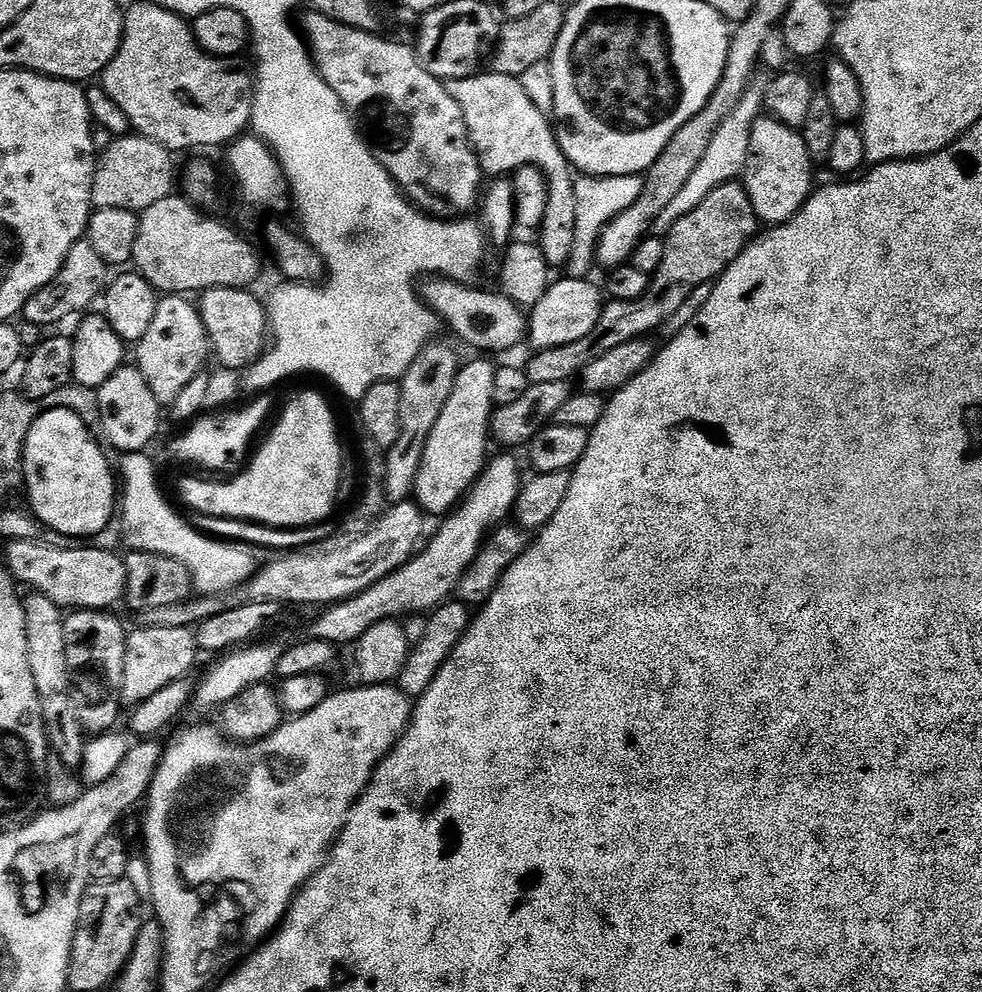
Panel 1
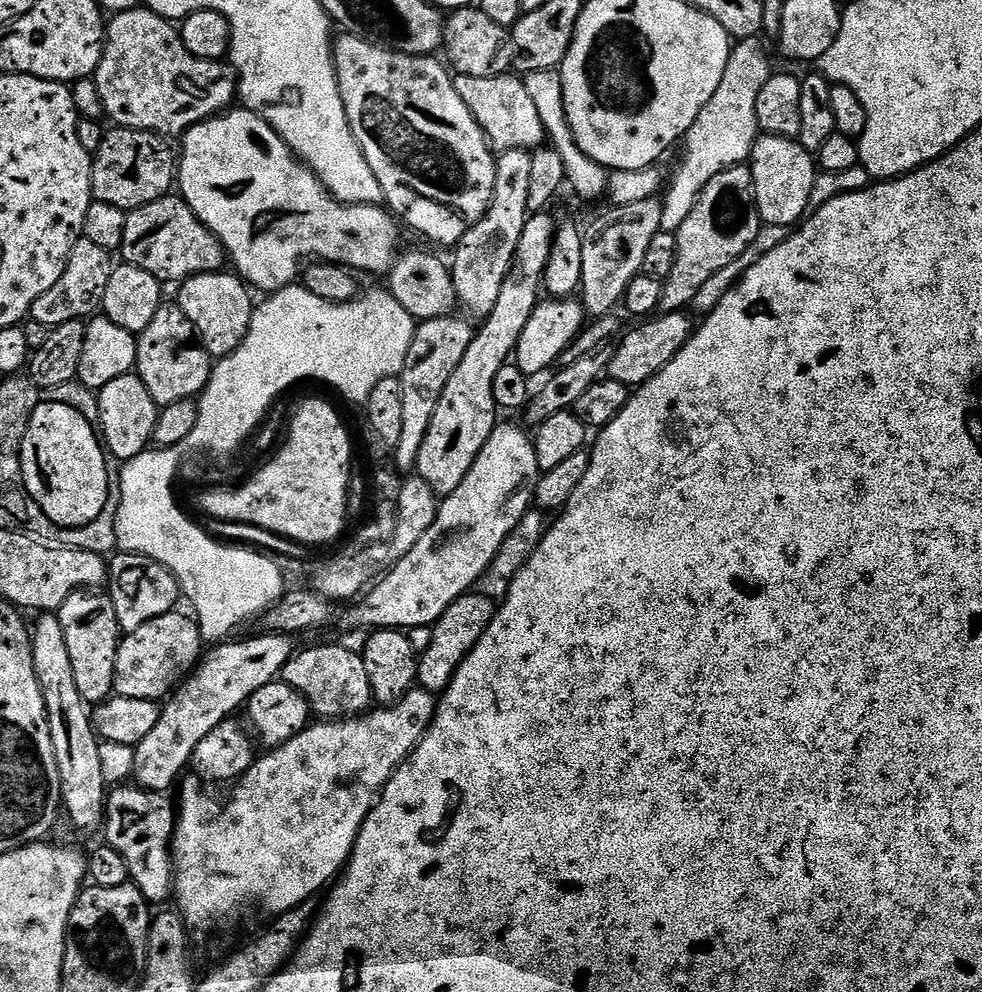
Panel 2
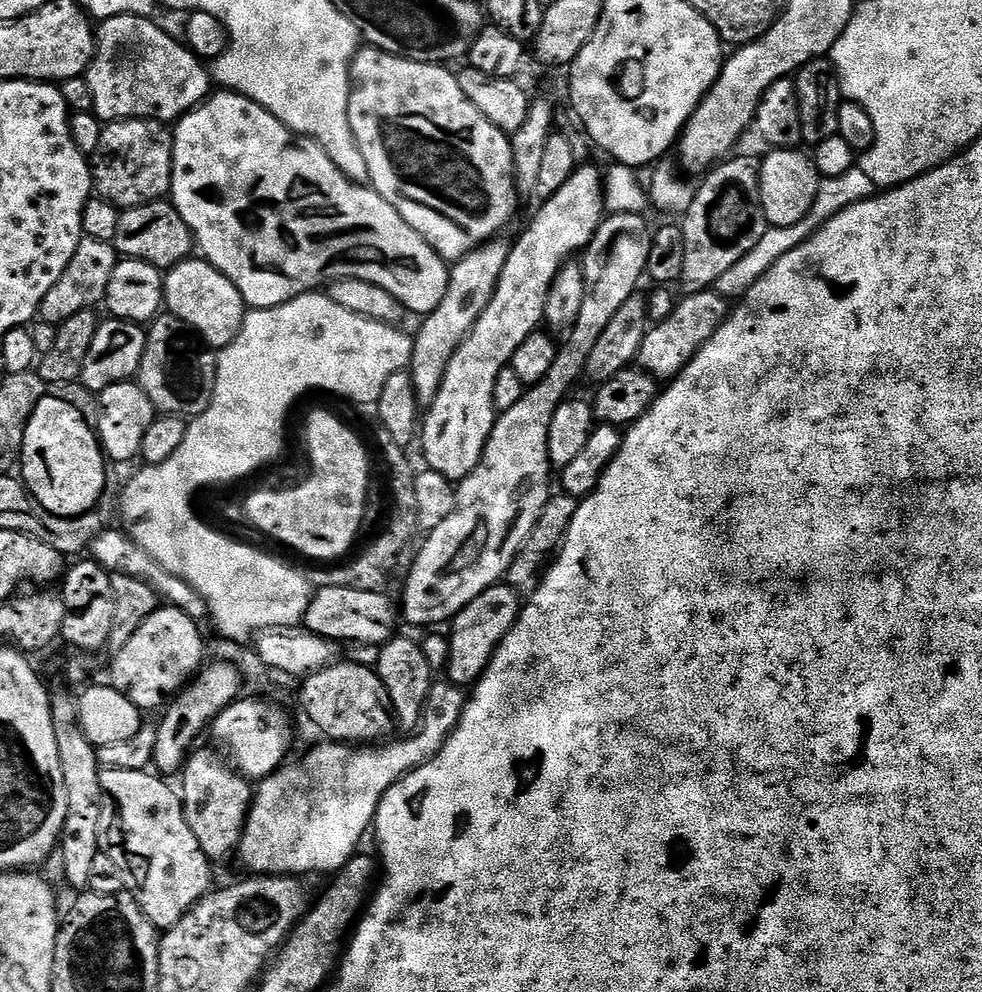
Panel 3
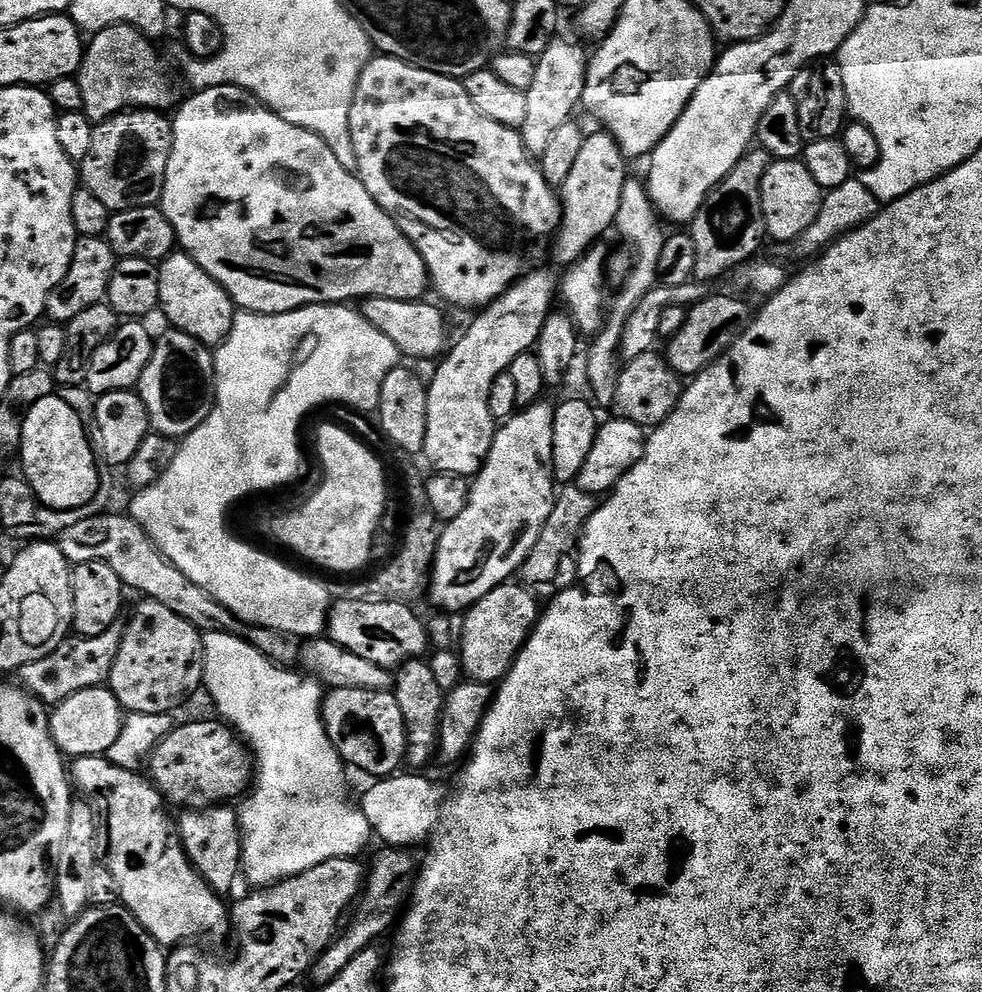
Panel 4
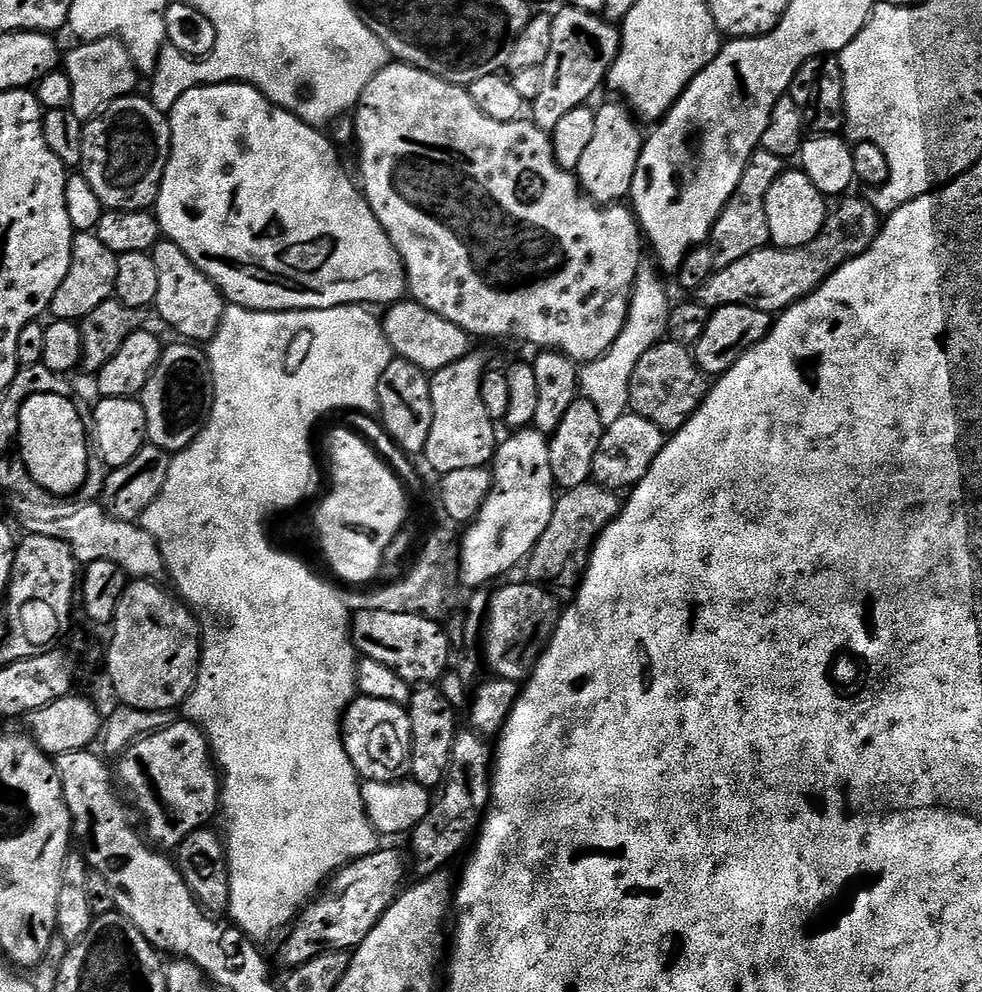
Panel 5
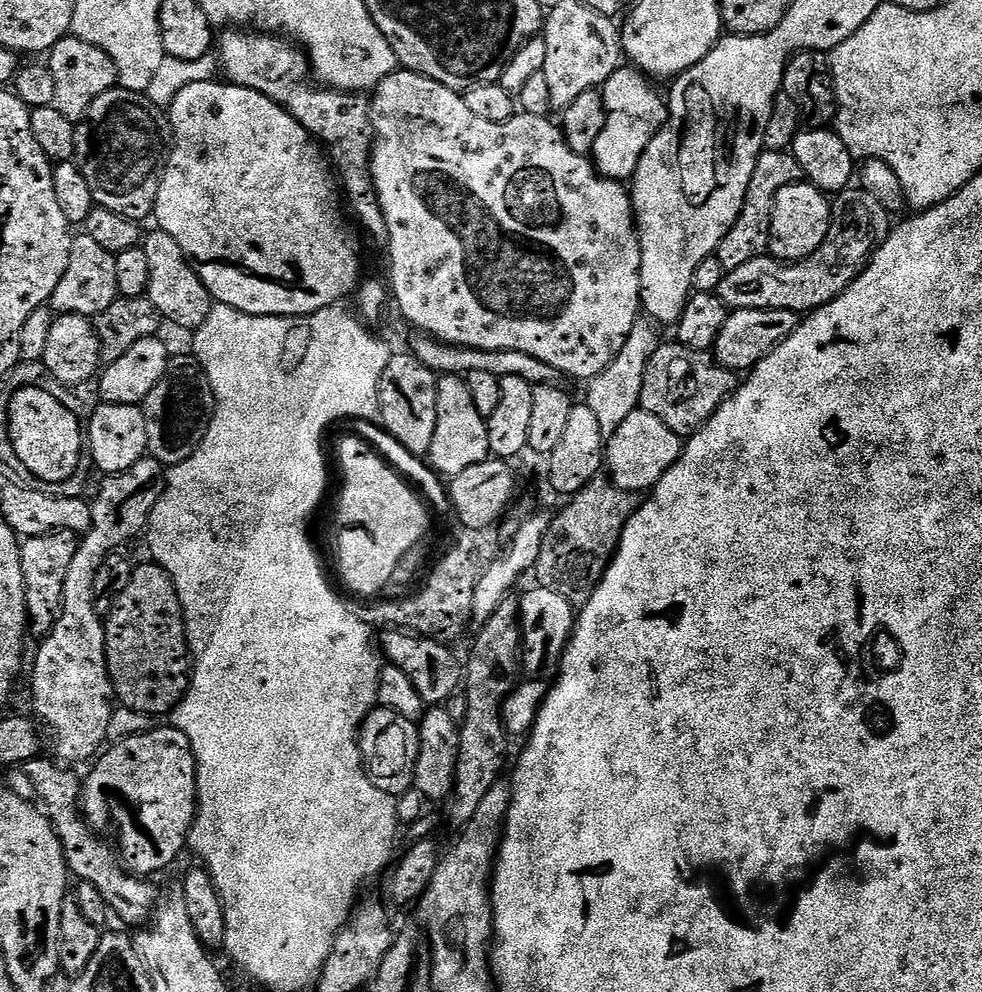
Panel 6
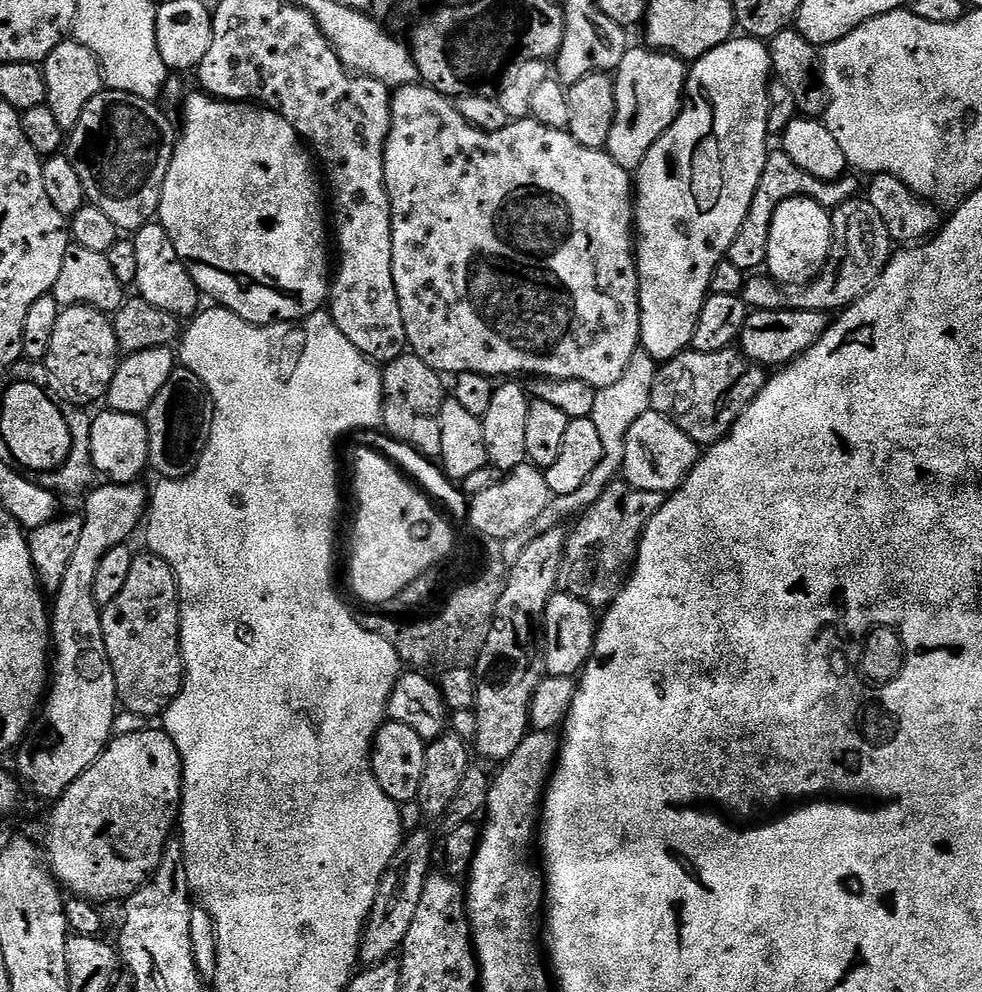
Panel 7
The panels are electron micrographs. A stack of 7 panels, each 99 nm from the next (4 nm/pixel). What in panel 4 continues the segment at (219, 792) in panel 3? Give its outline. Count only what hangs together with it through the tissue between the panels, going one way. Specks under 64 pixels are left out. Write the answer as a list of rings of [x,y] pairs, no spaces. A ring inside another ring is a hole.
[[[209,806],[184,810],[181,813],[181,816],[178,816],[178,831],[184,853],[188,855],[196,873],[216,891],[216,895],[227,897],[226,894],[235,886],[236,879],[241,879],[244,862],[237,809],[232,806]]]

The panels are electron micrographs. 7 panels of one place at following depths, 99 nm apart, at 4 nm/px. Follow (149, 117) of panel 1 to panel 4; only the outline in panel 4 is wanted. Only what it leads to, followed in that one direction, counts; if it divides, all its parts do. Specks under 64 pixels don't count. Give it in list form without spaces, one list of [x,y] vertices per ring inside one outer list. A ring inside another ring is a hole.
[[[129,24],[103,28],[87,41],[78,79],[82,86],[83,113],[89,120],[109,120],[117,112],[133,108],[168,110],[177,103],[172,76],[159,50],[152,44],[155,43],[149,37]]]

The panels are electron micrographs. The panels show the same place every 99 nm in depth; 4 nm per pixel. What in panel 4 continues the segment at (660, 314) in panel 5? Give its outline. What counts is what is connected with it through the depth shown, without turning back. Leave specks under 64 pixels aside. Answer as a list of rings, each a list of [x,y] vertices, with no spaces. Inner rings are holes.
[[[634,176],[629,177],[622,190],[622,203],[618,208],[618,218],[614,226],[622,237],[631,242],[633,246],[630,246],[636,257],[633,261],[632,272],[627,276],[627,282],[621,285],[620,294],[613,297],[603,329],[593,337],[591,341],[593,344],[586,358],[586,376],[597,400],[595,403],[599,407],[608,408],[612,405],[620,369],[619,349],[622,332],[630,320],[630,314],[637,308],[638,302],[659,283],[657,268],[668,237],[660,223],[662,223],[661,217],[652,205],[645,183],[641,179],[640,181],[636,180]]]

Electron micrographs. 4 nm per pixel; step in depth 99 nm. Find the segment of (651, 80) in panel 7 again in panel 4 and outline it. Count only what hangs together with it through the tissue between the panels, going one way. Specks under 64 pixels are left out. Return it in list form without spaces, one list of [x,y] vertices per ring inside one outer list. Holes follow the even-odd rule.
[[[596,130],[596,133],[585,135],[582,151],[578,153],[578,158],[574,162],[574,170],[570,170],[570,178],[566,178],[564,187],[559,189],[558,195],[562,205],[562,215],[560,217],[560,227],[558,235],[554,240],[554,256],[563,266],[571,266],[597,243],[596,240],[604,231],[611,229],[618,218],[618,208],[622,203],[622,190],[629,180],[630,171],[626,165],[624,151],[618,146],[616,139],[609,132]]]

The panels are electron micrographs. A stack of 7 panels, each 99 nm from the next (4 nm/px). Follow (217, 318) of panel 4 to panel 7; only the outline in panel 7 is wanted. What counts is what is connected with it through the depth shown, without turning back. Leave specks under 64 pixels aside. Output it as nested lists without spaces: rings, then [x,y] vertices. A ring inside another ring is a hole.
[[[159,222],[142,226],[131,237],[134,251],[138,253],[138,278],[134,288],[138,290],[139,299],[150,302],[150,306],[158,306],[158,310],[166,310],[177,318],[191,318],[201,311],[202,293],[194,278],[188,273],[188,267],[178,258],[178,250],[174,250],[174,242],[170,242],[170,234]]]

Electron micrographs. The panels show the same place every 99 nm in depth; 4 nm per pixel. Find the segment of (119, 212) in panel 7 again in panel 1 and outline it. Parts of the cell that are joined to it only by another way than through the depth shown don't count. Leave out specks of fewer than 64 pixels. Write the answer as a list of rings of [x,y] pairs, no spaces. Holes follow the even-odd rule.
[[[139,134],[118,136],[105,152],[99,153],[96,161],[96,173],[92,179],[92,207],[106,210],[130,210],[137,214],[146,211],[154,202],[162,202],[162,198],[173,195],[172,183],[177,183],[178,172],[172,169],[173,153],[158,142]]]

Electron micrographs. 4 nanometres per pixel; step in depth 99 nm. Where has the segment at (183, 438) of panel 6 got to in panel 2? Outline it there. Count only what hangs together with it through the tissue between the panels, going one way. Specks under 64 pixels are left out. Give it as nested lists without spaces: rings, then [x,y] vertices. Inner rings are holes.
[[[161,303],[158,314],[150,321],[146,330],[138,333],[136,342],[135,375],[150,390],[150,398],[160,408],[168,408],[174,402],[196,400],[210,382],[214,357],[200,347],[190,318],[182,314],[179,303]]]

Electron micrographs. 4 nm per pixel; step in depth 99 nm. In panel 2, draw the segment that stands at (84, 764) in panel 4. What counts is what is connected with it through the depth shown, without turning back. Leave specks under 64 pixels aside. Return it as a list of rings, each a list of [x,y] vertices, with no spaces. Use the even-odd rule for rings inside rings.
[[[116,786],[111,789],[108,793],[108,806],[104,813],[104,823],[102,825],[102,836],[105,836],[107,847],[118,850],[118,854],[122,854],[122,858],[126,862],[128,867],[128,879],[131,883],[136,885],[136,888],[145,896],[149,902],[153,905],[160,904],[164,899],[171,897],[174,892],[174,869],[172,866],[172,833],[176,831],[176,818],[178,815],[177,809],[174,807],[173,801],[172,804],[167,799],[169,798],[165,793],[162,792],[151,792],[145,788],[139,786]]]

